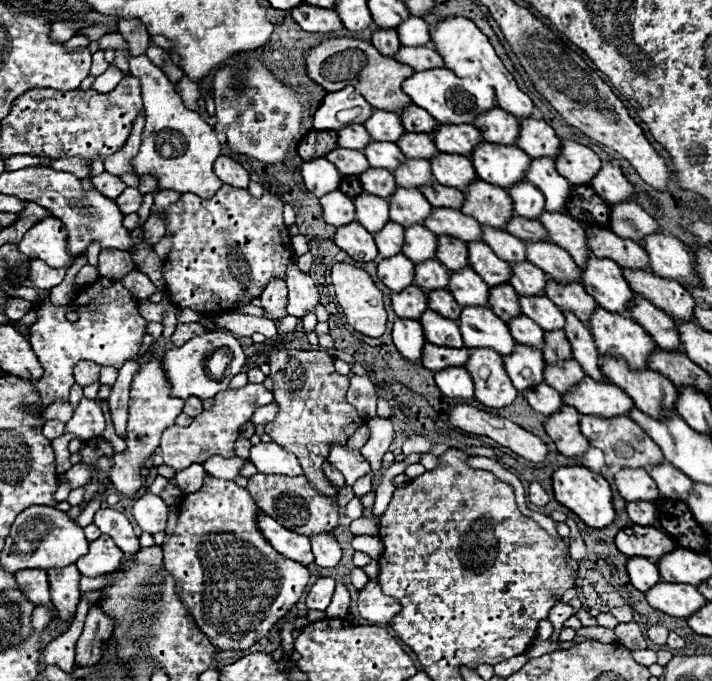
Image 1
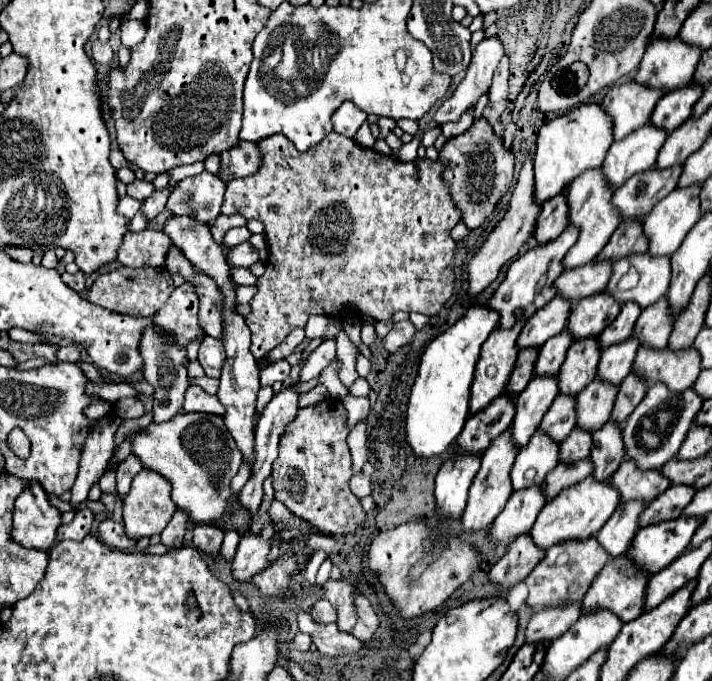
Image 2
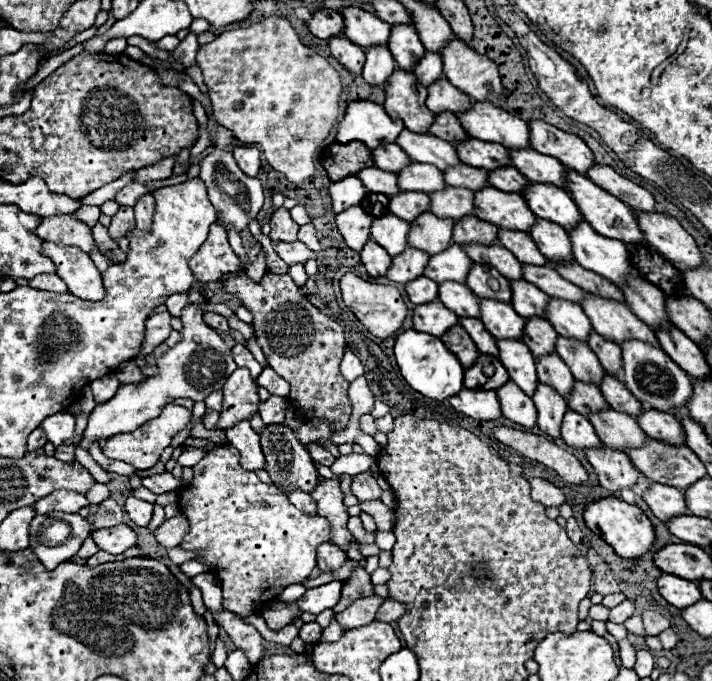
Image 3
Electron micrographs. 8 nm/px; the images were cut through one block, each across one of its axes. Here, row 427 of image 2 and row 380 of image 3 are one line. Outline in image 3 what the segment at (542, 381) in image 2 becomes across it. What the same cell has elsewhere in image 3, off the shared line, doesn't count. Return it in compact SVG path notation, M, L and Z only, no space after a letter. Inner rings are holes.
M498 340L500 362L510 374L510 380L516 382L528 396L534 396L538 378L536 378L536 362L528 346L516 340Z

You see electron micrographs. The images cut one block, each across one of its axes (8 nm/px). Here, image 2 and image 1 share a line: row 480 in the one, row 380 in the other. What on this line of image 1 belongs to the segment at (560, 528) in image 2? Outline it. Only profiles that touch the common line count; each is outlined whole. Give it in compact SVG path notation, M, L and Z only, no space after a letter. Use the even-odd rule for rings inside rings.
M588 376L584 378L584 382L578 382L576 386L572 386L568 394L562 394L562 404L574 406L580 414L594 414L594 416L604 416L604 418L624 416L634 406L634 402L618 386L612 386L612 382L596 382L594 378L588 378Z

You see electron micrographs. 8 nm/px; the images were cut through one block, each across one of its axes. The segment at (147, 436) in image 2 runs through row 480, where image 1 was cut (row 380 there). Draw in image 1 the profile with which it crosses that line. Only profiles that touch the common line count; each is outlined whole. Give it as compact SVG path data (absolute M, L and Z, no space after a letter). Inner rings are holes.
M206 332L202 336L190 338L184 346L172 348L162 358L168 382L172 386L172 396L188 398L196 396L200 400L214 398L220 390L228 388L228 382L242 370L246 356L238 340L228 332Z

